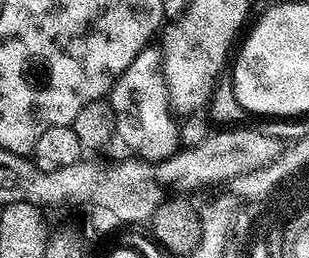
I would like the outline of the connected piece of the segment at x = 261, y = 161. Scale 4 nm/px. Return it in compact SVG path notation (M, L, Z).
M237 126L232 130L214 131L194 148L181 148L172 157L173 176L181 184L219 184L238 180L251 170L270 169L276 162L274 149L279 145L276 135L268 136L257 128Z

